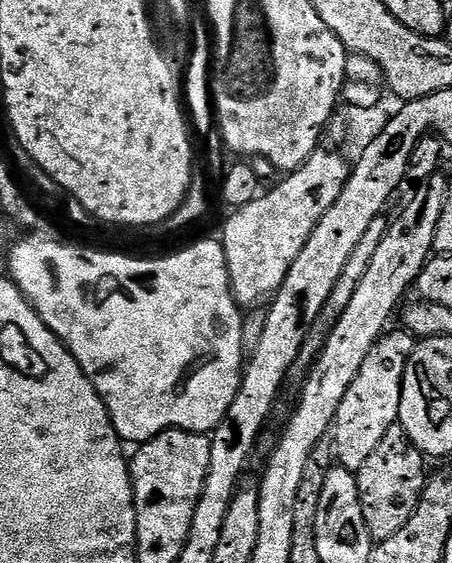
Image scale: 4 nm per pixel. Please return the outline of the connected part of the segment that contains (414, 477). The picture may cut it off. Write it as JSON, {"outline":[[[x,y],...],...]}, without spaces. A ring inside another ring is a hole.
{"outline":[[[395,424],[385,432],[360,470],[355,471],[362,516],[373,543],[379,544],[394,536],[394,532],[398,532],[398,528],[406,524],[414,508],[418,508],[426,485],[424,462],[426,463],[426,455],[413,444],[403,426]]]}

